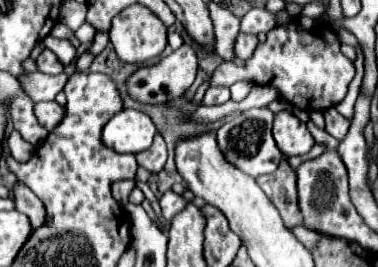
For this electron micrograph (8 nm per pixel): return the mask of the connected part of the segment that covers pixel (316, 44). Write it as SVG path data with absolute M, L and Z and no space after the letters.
M296 17L288 25L274 27L268 33L268 39L256 47L252 59L248 59L244 67L222 61L218 69L210 75L210 85L230 87L240 79L248 79L256 85L276 87L282 99L304 111L326 111L346 97L354 73L354 63L342 55L338 35L328 23L322 23L322 19Z

